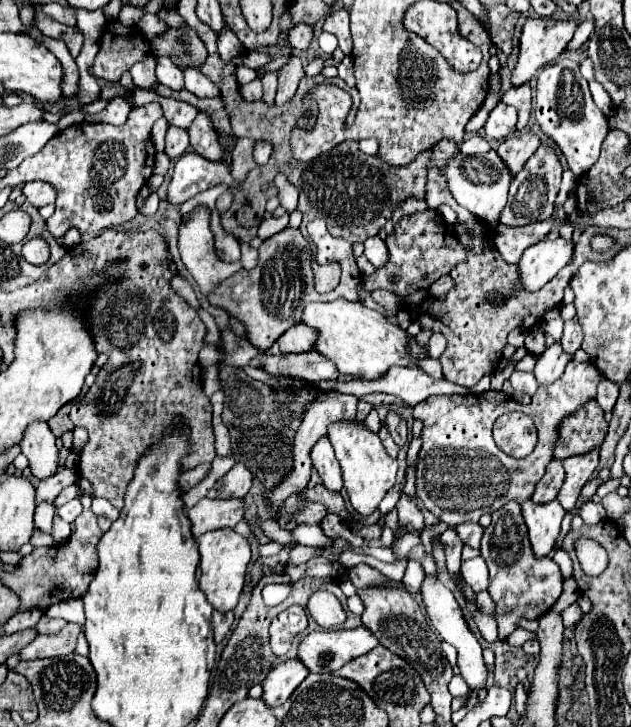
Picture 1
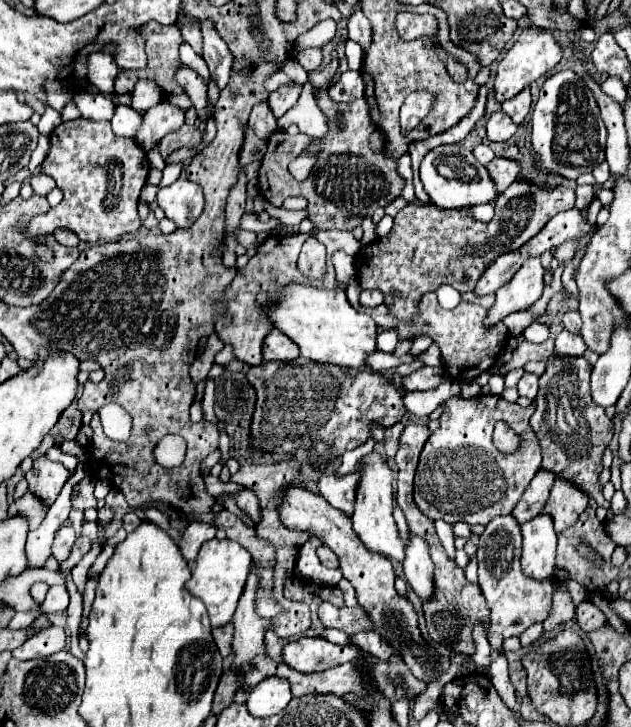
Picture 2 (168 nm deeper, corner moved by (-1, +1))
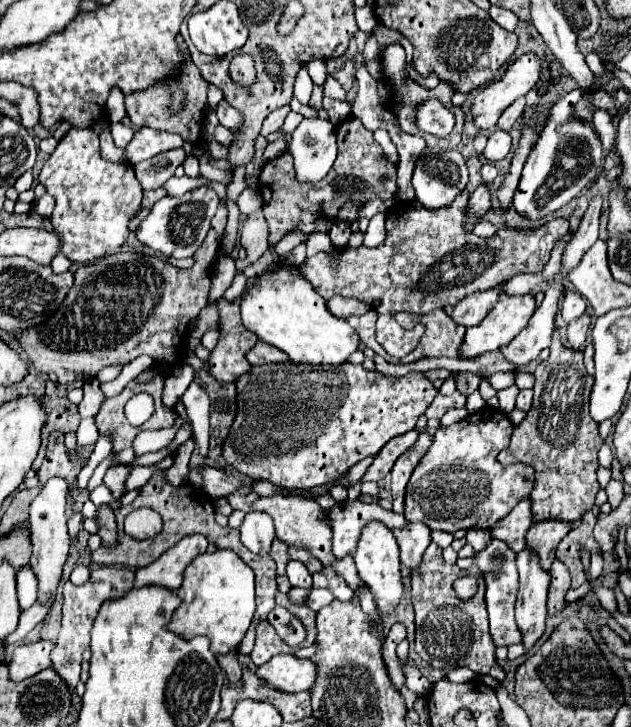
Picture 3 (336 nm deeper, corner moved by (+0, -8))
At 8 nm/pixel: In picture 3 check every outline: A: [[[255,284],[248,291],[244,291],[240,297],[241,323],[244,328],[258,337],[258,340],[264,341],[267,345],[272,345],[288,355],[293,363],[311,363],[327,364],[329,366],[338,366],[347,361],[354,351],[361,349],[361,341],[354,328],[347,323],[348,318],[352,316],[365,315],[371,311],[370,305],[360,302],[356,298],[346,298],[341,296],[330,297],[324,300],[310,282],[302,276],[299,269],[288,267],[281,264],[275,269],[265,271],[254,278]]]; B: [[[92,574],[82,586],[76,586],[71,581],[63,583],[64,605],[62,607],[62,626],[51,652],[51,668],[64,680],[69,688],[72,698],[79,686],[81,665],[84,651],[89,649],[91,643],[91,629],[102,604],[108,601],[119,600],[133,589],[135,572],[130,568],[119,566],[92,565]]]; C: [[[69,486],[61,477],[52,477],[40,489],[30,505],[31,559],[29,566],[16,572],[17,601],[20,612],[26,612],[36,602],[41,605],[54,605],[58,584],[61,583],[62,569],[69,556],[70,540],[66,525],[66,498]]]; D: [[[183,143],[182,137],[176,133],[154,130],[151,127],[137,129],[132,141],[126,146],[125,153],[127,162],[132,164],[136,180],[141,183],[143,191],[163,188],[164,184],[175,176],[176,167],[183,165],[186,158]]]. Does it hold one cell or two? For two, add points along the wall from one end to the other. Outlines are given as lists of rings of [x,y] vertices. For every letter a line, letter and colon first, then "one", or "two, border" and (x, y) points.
A: two, border (326, 300), (326, 307), (333, 314), (345, 320)
B: one
C: two, border (28, 566), (37, 580), (37, 601)
D: two, border (181, 148), (172, 148), (132, 164)

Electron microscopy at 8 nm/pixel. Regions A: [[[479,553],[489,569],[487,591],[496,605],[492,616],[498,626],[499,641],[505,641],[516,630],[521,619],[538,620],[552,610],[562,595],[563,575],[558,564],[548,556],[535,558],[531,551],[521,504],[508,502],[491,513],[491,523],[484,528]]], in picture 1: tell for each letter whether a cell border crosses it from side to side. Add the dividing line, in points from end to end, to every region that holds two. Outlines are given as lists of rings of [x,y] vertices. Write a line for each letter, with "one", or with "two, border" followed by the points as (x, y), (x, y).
A: one

